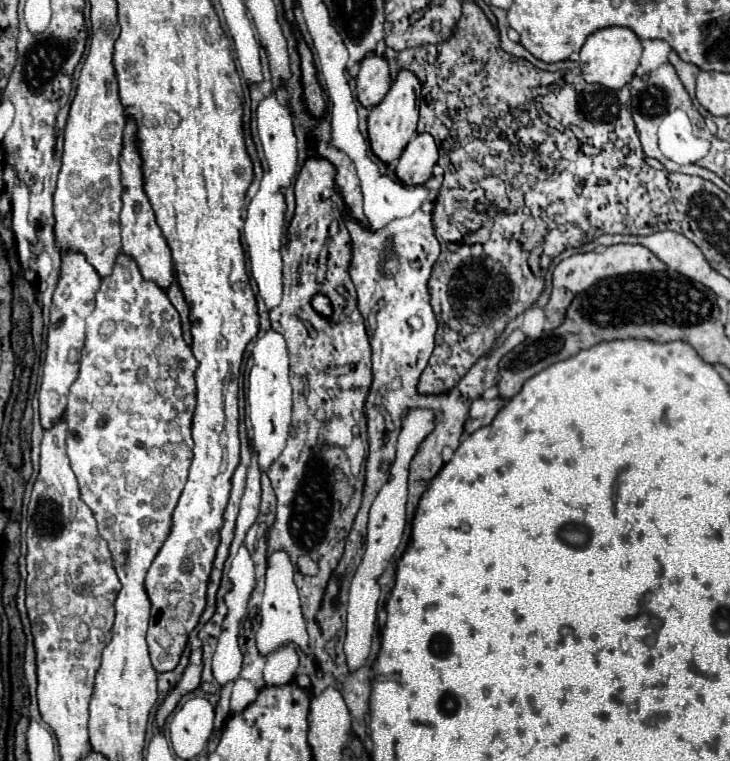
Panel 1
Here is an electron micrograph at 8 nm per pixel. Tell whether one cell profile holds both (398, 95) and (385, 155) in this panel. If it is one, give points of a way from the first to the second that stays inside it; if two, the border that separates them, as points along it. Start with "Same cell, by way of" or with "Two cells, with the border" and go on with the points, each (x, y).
Same cell, by way of (381, 123)

